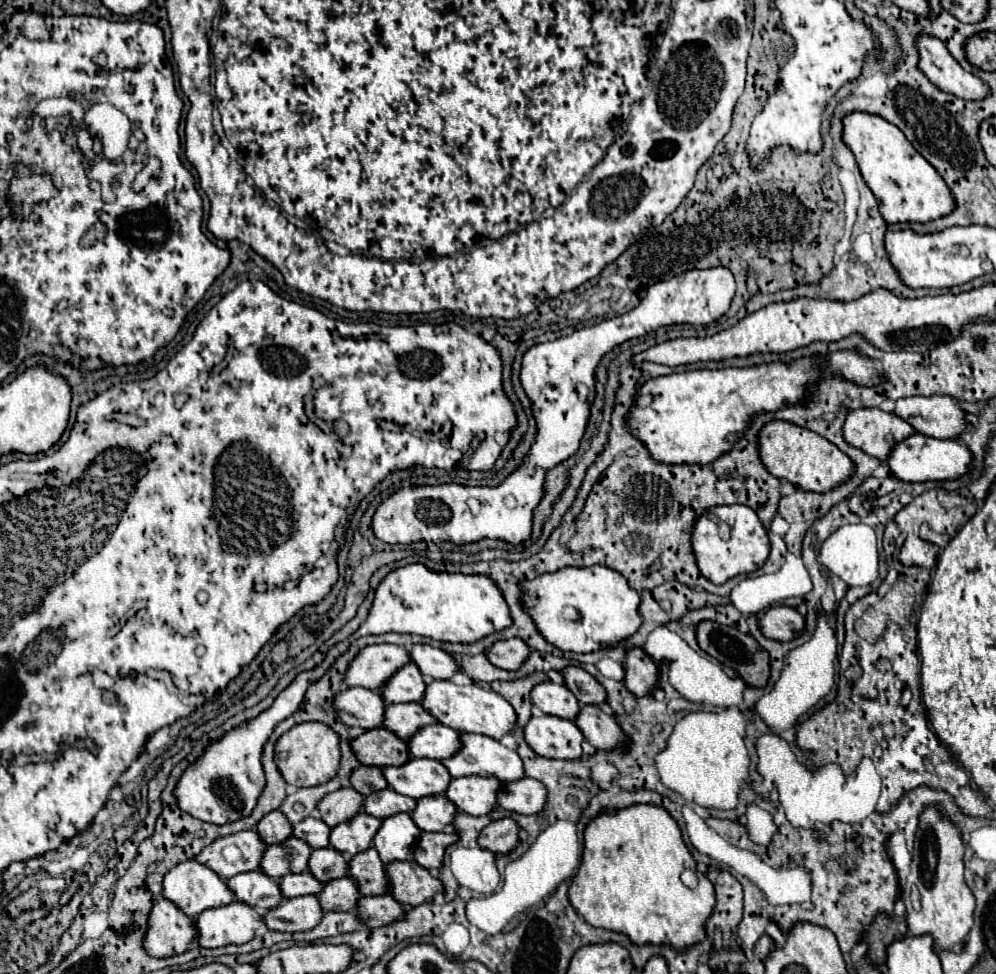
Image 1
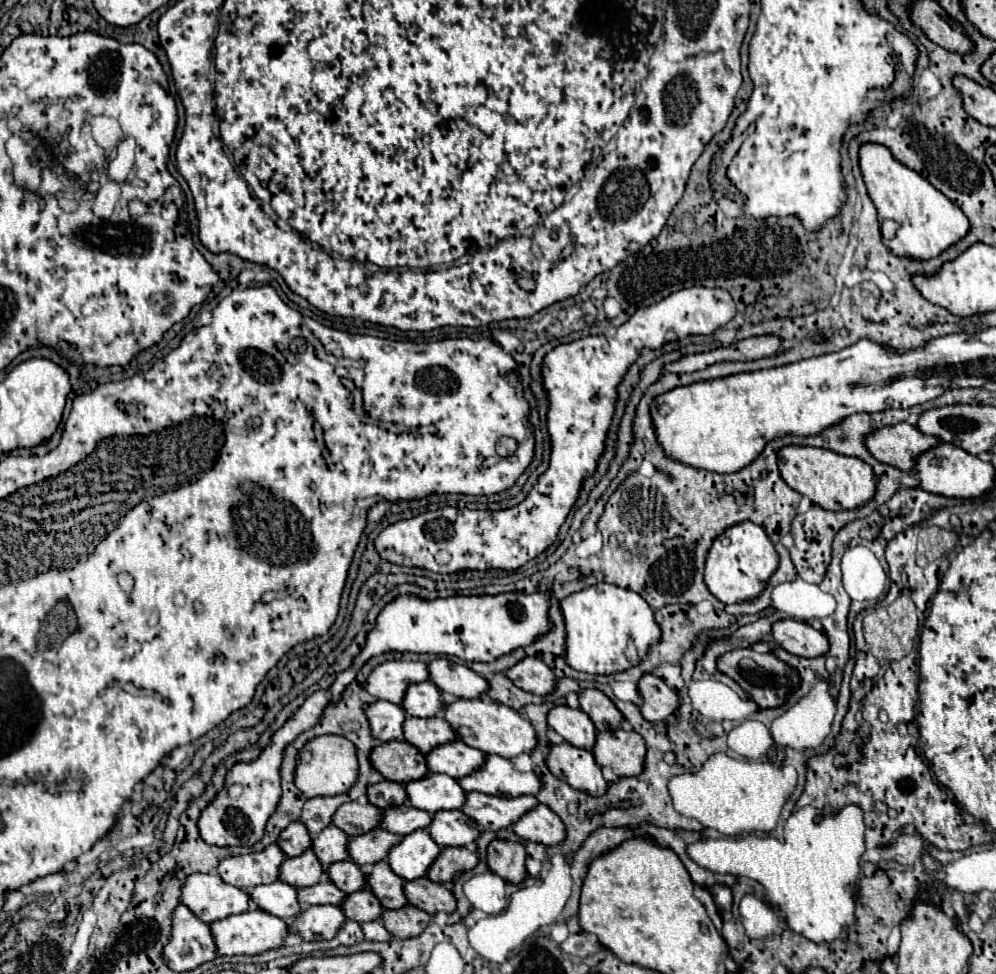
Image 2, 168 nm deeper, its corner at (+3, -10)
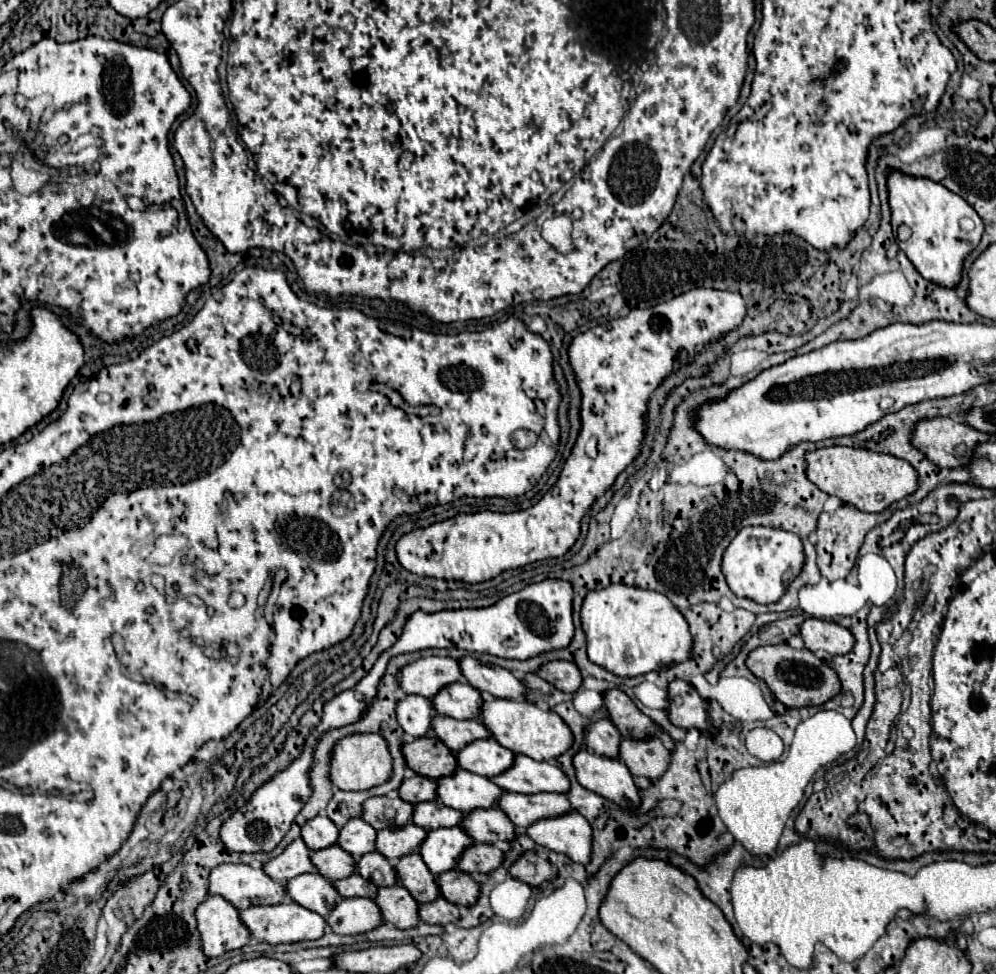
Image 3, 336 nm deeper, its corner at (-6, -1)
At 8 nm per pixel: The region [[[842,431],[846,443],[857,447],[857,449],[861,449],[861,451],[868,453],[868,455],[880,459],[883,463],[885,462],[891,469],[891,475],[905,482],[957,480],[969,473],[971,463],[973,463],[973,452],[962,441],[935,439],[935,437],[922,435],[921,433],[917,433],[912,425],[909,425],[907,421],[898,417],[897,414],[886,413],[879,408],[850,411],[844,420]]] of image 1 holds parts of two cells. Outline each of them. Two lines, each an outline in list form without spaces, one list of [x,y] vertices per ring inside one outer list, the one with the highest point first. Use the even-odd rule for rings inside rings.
[[[879,408],[850,411],[842,426],[846,443],[883,463],[897,443],[916,433],[914,427],[894,413]]]
[[[916,432],[901,441],[901,443],[897,443],[891,450],[891,454],[885,463],[891,469],[892,476],[905,482],[957,480],[969,473],[971,463],[973,463],[973,452],[960,440],[935,439],[935,437],[928,437],[928,435],[922,435]]]

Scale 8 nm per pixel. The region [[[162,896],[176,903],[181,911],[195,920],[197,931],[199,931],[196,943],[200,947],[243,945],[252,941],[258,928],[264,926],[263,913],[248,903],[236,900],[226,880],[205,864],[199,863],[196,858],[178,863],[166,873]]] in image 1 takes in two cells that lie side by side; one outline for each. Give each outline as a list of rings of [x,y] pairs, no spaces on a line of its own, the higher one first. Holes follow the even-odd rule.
[[[196,858],[178,863],[166,873],[162,896],[172,901],[172,903],[176,903],[181,911],[184,911],[187,916],[194,920],[202,911],[223,907],[236,900],[233,891],[227,886],[226,880],[209,867],[206,867],[205,864],[199,863]]]
[[[234,900],[229,905],[217,907],[215,909],[207,909],[202,911],[195,919],[199,936],[196,943],[200,947],[217,948],[227,945],[243,945],[254,939],[258,928],[264,926],[263,913],[255,907],[251,907],[248,903]]]

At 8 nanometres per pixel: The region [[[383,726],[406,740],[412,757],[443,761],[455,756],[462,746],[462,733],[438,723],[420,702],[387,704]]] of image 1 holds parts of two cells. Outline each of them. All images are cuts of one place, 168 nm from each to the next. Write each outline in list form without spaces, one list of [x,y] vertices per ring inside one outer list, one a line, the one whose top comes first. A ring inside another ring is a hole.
[[[420,702],[387,704],[383,726],[393,731],[397,737],[408,740],[417,731],[438,723]]]
[[[442,723],[417,731],[406,740],[412,757],[443,761],[455,756],[462,746],[462,733]]]

